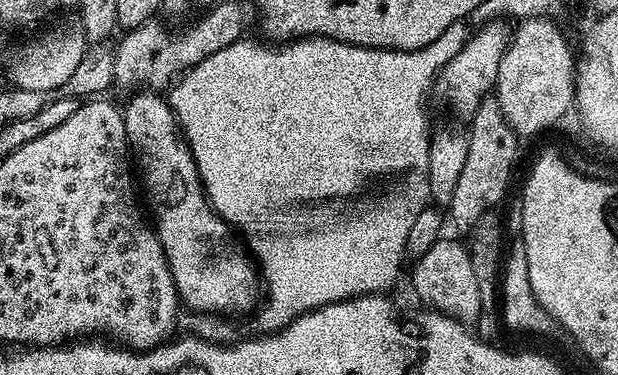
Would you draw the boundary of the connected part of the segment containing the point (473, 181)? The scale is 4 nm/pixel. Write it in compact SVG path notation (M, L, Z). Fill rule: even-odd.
M486 97L475 109L471 117L473 123L467 127L469 148L467 161L463 165L459 182L455 185L455 197L447 205L447 211L459 226L472 229L482 215L490 214L493 207L505 195L509 182L513 179L513 166L517 163L517 142L519 136L507 121L503 109L497 104L496 98Z

